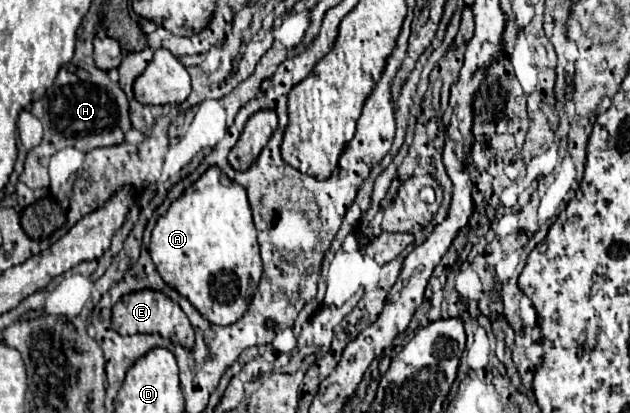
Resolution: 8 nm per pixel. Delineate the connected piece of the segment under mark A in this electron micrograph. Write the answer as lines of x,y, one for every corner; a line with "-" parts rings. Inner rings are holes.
208,168
192,186
184,190
178,200
170,204
168,212
158,218
152,230
150,256
160,276
172,288
178,288
178,292
182,292
182,296
186,296
206,320
222,326
238,322
244,316
262,276
260,248
244,186
230,180
220,168

